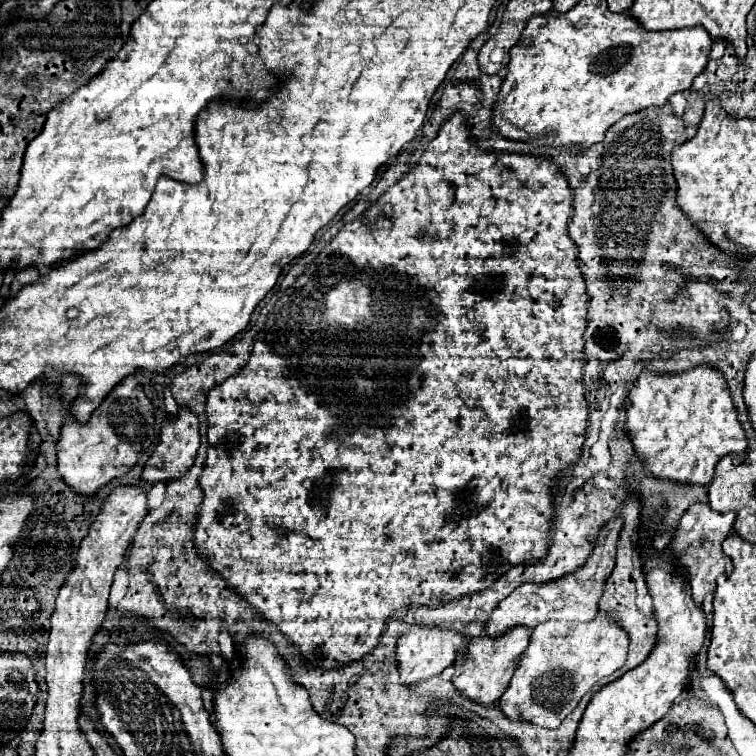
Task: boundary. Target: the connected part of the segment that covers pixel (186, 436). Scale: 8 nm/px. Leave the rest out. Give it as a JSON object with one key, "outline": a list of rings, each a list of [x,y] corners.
{"outline":[[[179,408],[179,414],[175,420],[165,420],[161,430],[161,442],[157,444],[149,462],[145,464],[141,480],[147,484],[155,484],[155,482],[171,482],[181,478],[181,474],[185,474],[189,466],[193,466],[197,448],[199,448],[199,418],[193,412],[189,412],[189,408],[185,410]]]}

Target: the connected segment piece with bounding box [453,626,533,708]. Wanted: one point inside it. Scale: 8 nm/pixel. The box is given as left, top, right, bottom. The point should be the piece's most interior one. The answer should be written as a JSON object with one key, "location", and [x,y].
{"location":[481,676]}

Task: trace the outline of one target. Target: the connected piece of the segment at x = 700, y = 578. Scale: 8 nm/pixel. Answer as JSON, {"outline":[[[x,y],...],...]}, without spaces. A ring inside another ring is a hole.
{"outline":[[[693,504],[681,518],[675,538],[671,540],[671,550],[673,550],[673,558],[677,558],[677,566],[681,566],[681,570],[685,568],[685,578],[691,586],[693,592],[693,600],[697,602],[697,606],[701,606],[707,598],[707,594],[715,592],[715,582],[719,576],[729,574],[733,570],[733,564],[729,562],[729,558],[723,554],[721,544],[723,540],[729,536],[731,528],[735,522],[735,512],[715,512],[709,508],[709,504]]]}

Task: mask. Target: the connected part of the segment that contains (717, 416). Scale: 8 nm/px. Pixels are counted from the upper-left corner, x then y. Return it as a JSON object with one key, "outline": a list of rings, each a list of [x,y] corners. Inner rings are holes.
{"outline":[[[697,366],[683,374],[653,374],[643,370],[629,390],[631,406],[625,410],[625,432],[633,442],[645,476],[685,486],[707,486],[715,464],[725,454],[745,454],[747,438],[737,420],[729,388],[719,370]]]}

